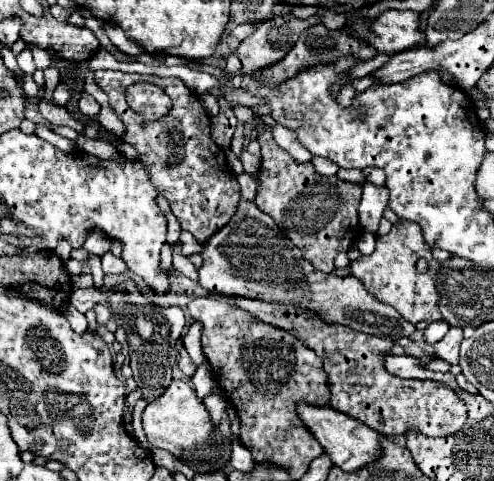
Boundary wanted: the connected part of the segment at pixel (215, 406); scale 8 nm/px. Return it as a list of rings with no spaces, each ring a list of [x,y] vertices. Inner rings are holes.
[[[209,394],[209,396],[205,396],[205,398],[203,398],[203,404],[207,406],[207,410],[209,410],[211,418],[213,418],[213,424],[219,424],[219,420],[221,420],[221,414],[223,414],[223,410],[227,408],[227,402],[225,402],[225,398]]]

